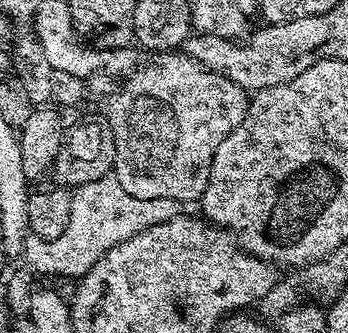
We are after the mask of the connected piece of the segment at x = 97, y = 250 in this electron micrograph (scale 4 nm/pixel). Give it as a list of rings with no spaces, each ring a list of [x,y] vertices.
[[[114,176],[99,178],[90,184],[75,187],[70,224],[66,224],[66,232],[62,232],[62,236],[58,236],[58,240],[53,242],[44,242],[35,236],[29,237],[25,241],[22,258],[40,274],[61,274],[64,278],[76,280],[107,250],[154,224],[170,220],[176,213],[178,206],[175,202],[165,198],[142,200],[138,196],[130,196],[130,192],[126,192]]]

